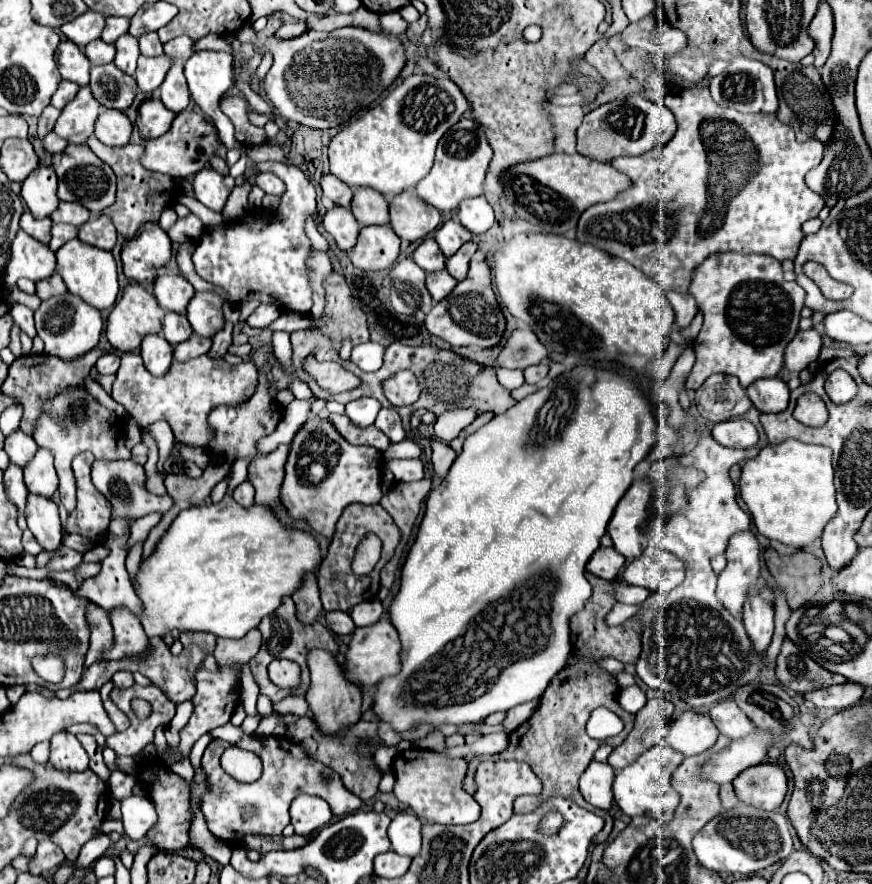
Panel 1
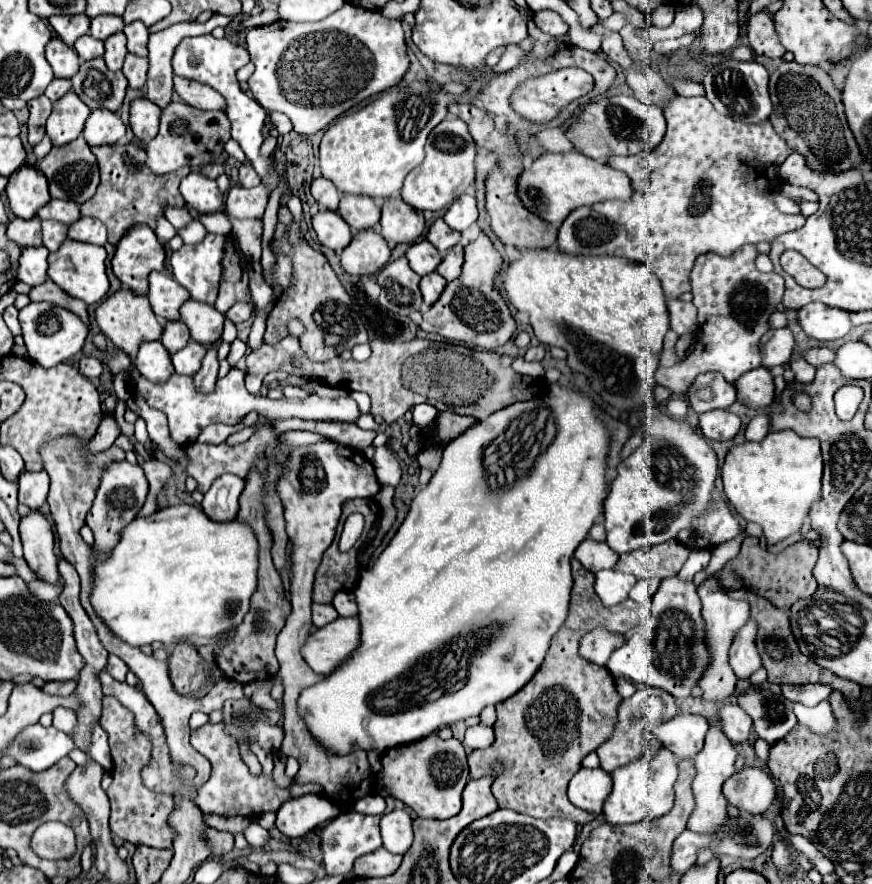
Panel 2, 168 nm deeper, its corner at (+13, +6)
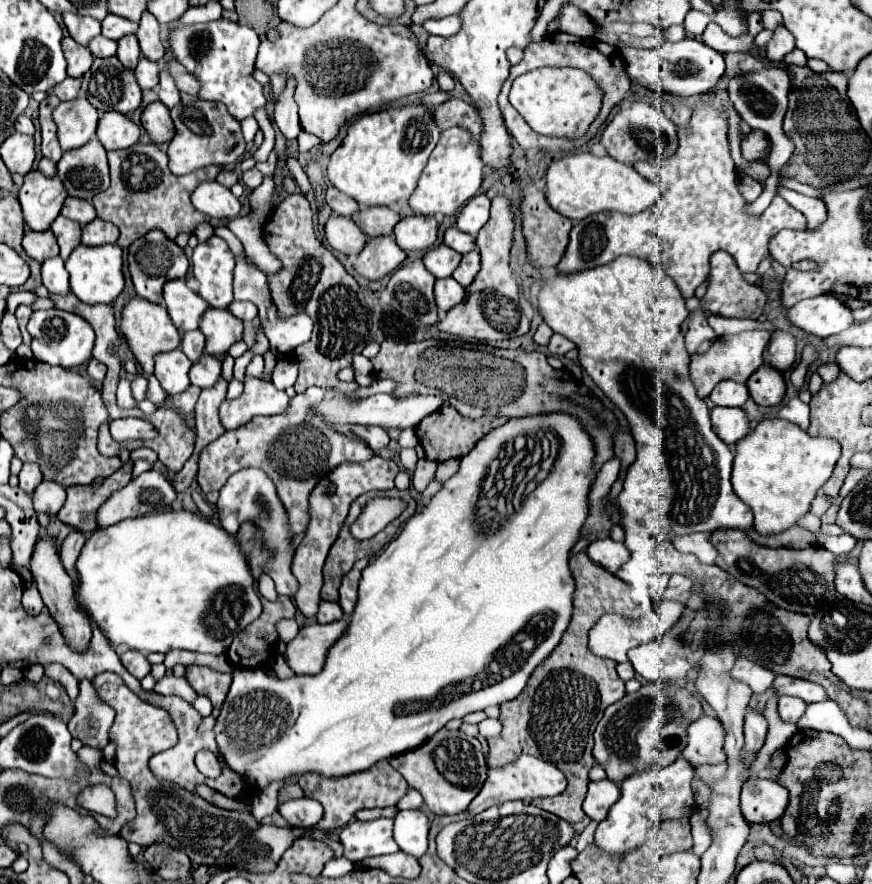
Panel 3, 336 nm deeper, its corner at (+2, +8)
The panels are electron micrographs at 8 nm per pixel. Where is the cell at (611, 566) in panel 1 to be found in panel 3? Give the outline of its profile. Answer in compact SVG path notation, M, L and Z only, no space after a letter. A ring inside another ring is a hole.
M599 538L599 540L593 540L589 546L587 546L587 556L603 566L607 572L615 574L627 560L629 560L629 550L625 548L623 542L615 542L611 538Z

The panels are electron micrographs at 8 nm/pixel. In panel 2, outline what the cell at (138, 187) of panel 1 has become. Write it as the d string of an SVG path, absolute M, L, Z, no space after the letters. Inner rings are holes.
M112 144L112 146L94 146L92 148L98 168L100 168L100 186L96 194L80 206L82 216L92 216L104 222L108 228L108 242L118 244L120 238L136 224L148 224L152 230L156 228L156 220L164 216L168 206L186 208L182 194L178 192L178 184L184 176L190 174L190 168L180 168L172 174L156 176L146 166L146 150L136 144Z

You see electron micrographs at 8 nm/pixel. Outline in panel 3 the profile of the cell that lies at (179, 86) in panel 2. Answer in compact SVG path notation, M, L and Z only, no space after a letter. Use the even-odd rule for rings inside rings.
M165 56L163 60L167 62L167 68L169 68L171 76L175 78L177 88L179 88L181 92L187 92L187 94L197 96L197 94L199 94L199 88L201 88L201 84L197 82L197 78L193 78L193 74L189 74L189 72L185 70L185 66L181 66L177 60L171 60L169 56Z

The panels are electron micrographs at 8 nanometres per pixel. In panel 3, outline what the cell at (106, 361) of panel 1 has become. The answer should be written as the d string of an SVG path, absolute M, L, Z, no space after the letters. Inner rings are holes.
M95 358L89 362L89 368L87 368L87 372L89 372L89 376L93 378L93 380L103 380L105 378L105 372L107 372L107 366L103 364L103 362L97 362Z

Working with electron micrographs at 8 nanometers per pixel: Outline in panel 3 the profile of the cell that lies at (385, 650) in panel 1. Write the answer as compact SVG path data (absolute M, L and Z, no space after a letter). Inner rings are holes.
M349 620L331 624L307 624L287 646L287 664L295 674L319 674L329 648L345 634Z

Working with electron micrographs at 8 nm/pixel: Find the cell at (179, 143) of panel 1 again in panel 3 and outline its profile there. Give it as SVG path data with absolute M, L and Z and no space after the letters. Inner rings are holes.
M201 98L183 100L175 108L171 108L171 118L175 124L175 136L169 142L167 156L169 156L169 170L175 176L193 172L209 164L217 166L233 164L245 152L241 124L229 114L227 106L221 102L207 102Z

